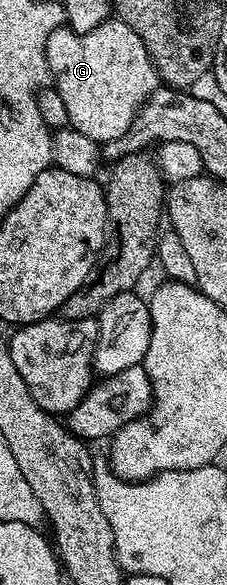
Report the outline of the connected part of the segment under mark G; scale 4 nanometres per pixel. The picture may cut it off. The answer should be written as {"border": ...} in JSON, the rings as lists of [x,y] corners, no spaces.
{"border":[[[120,20],[104,22],[99,24],[99,28],[82,34],[70,30],[68,25],[64,24],[50,34],[46,56],[52,85],[59,92],[59,96],[63,96],[63,104],[67,107],[69,126],[83,132],[83,136],[91,136],[91,140],[98,144],[123,136],[137,119],[141,105],[159,89],[157,69],[143,40],[139,40],[133,29]]]}

